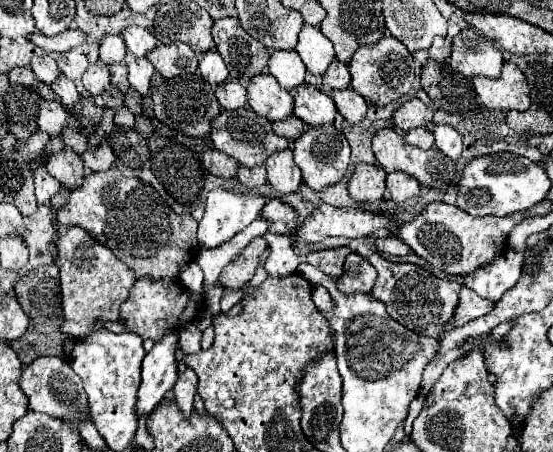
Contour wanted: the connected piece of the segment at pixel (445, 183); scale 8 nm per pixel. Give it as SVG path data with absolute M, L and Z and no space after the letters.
M383 129L373 137L373 153L379 161L379 165L387 171L387 173L395 173L395 171L403 171L411 177L415 177L419 181L421 187L425 189L437 189L437 191L447 191L451 185L457 187L457 169L455 163L443 155L439 149L431 147L429 151L423 151L419 147L407 145L403 137L399 137L393 129Z

